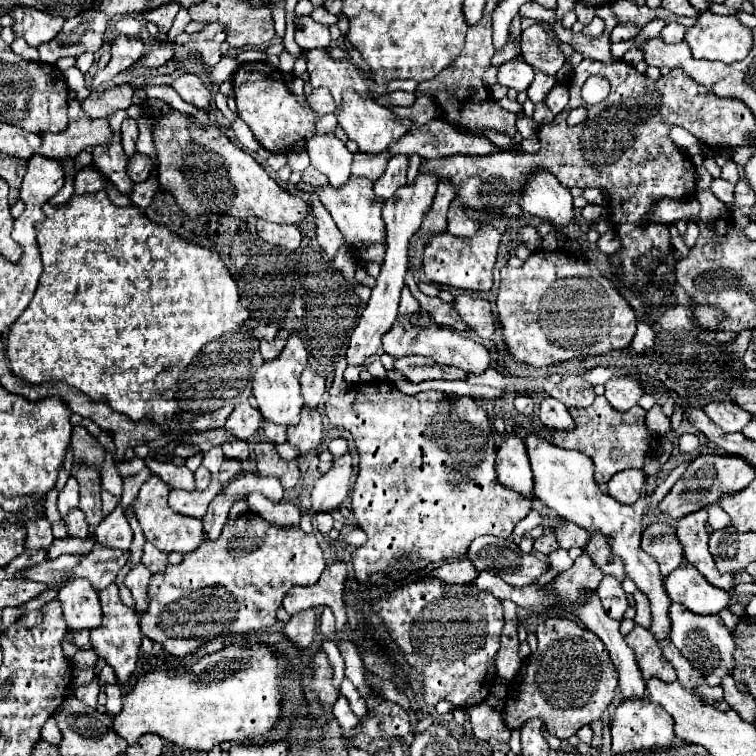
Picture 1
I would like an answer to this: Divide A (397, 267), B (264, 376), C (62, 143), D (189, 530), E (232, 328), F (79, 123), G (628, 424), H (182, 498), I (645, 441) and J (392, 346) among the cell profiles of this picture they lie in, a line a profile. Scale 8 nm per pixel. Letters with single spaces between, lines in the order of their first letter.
A
B
C F
D
E
G I
H
J

